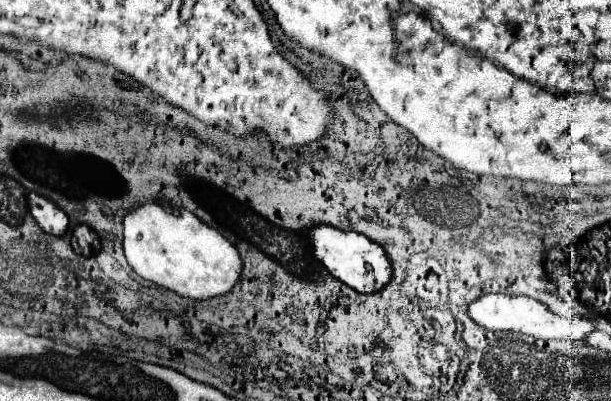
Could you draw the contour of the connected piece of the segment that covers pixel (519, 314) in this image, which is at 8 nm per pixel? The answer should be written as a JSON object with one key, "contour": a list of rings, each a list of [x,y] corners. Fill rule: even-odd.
{"contour":[[[483,294],[477,300],[473,300],[467,308],[469,318],[479,324],[481,328],[487,330],[511,330],[511,332],[519,332],[519,334],[527,334],[533,338],[563,338],[563,340],[583,340],[591,330],[595,330],[595,326],[575,314],[571,318],[563,318],[563,316],[555,316],[553,312],[549,312],[549,308],[545,308],[541,302],[527,298],[527,296],[509,296],[509,294]]]}

